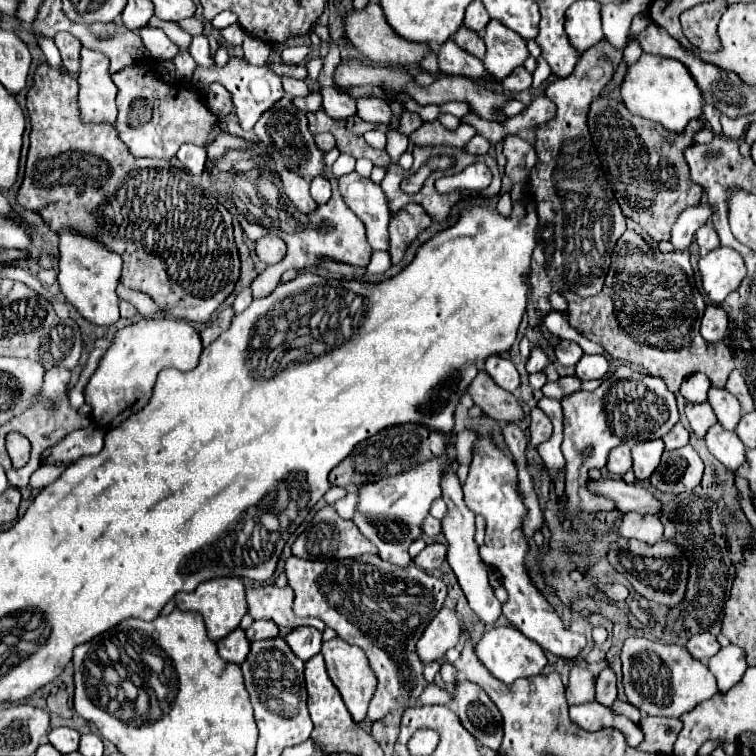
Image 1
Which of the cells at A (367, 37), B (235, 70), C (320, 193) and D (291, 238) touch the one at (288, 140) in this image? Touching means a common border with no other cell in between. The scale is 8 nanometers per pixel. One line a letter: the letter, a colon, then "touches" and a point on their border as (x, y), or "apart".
A: apart
B: touches (266, 110)
C: touches (322, 176)
D: touches (270, 155)

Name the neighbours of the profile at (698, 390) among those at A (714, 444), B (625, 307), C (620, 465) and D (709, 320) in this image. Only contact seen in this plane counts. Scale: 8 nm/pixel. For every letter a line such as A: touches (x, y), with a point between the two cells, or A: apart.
A: apart
B: touches (694, 372)
C: apart
D: apart

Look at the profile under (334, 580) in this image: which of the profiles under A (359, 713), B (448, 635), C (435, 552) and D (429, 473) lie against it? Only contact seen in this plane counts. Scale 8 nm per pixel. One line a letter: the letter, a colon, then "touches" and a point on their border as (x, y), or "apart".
A: touches (369, 666)
B: touches (421, 635)
C: touches (422, 568)
D: touches (393, 563)

